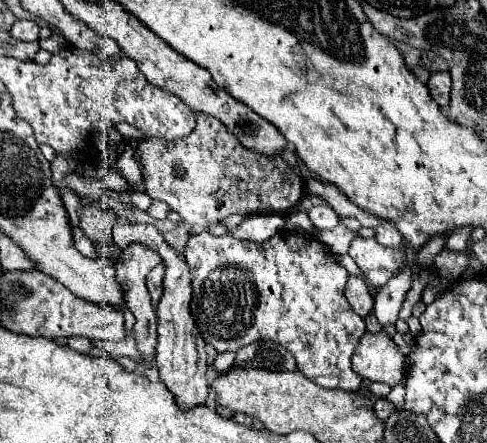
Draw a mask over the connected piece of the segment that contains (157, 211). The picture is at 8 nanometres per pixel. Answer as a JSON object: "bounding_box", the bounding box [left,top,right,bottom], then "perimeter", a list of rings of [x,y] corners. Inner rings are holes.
{"bounding_box":[147,200,171,220],"perimeter":[[[153,200],[153,203],[147,210],[147,213],[153,218],[163,220],[167,218],[170,211],[171,209],[169,209],[169,206],[165,202]]]}

